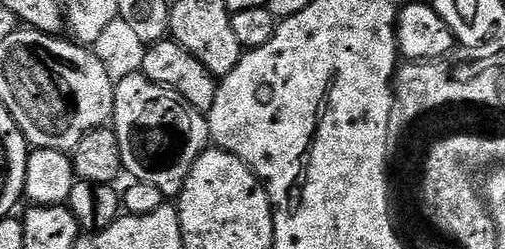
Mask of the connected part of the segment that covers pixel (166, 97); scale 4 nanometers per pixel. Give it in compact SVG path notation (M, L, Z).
M142 71L114 81L114 85L113 127L117 134L117 142L121 146L123 172L131 175L132 181L157 186L157 190L161 190L165 198L178 197L185 186L185 177L193 170L197 158L202 152L208 151L211 132L207 128L206 115L198 112L189 102L185 102L181 94L177 94L172 88L153 82L148 76L143 75Z

